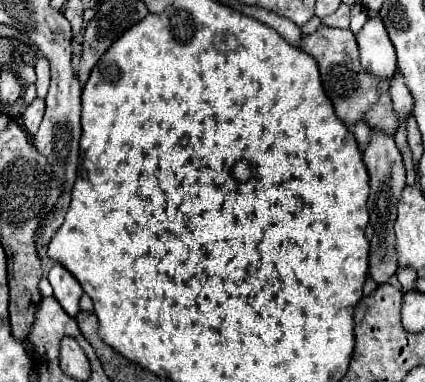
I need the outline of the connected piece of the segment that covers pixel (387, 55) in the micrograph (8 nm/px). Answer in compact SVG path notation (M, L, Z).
M369 18L355 36L361 50L363 68L371 70L379 78L391 80L397 70L397 56L381 18Z

